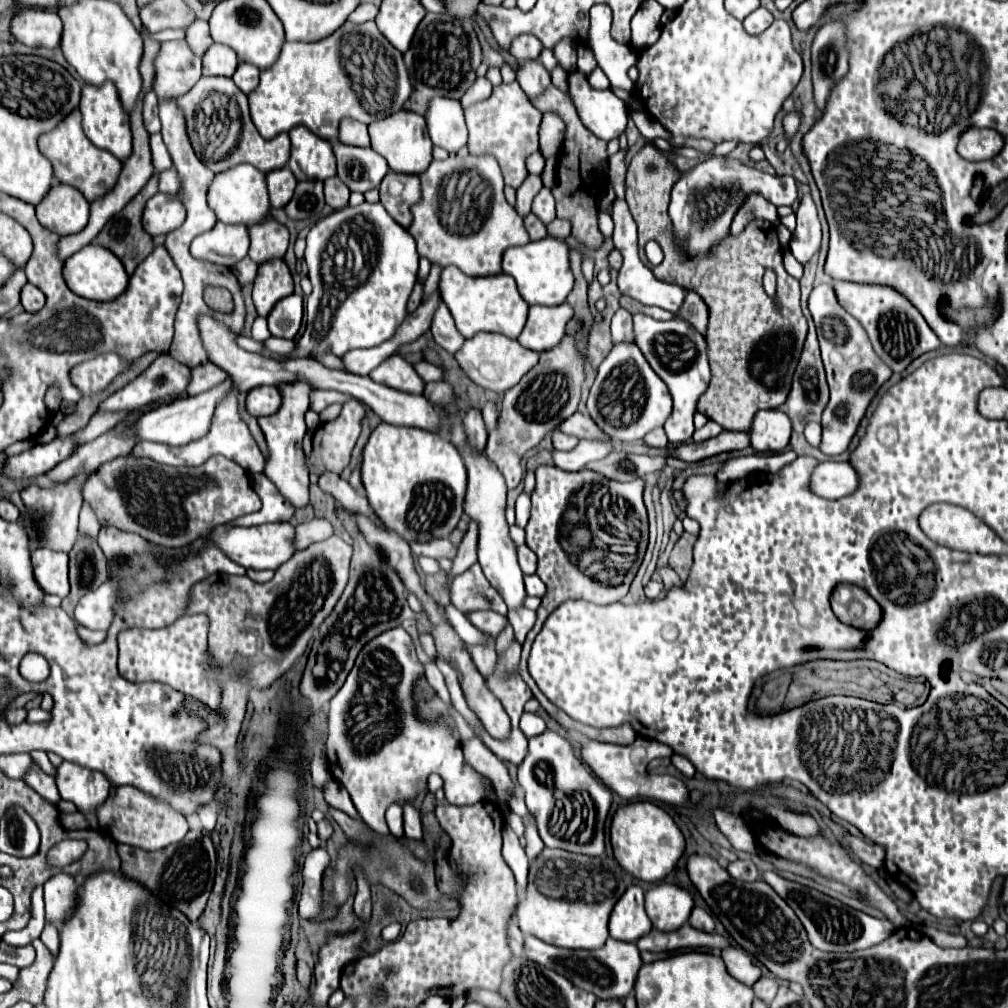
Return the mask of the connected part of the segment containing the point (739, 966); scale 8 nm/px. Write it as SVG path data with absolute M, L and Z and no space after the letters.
M730 946L730 948L722 950L722 960L724 960L728 972L746 986L754 986L754 982L762 976L756 960L740 946Z

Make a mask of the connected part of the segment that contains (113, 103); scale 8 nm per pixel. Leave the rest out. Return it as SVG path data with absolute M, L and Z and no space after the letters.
M104 82L102 86L82 86L82 98L80 98L80 112L82 112L82 128L84 134L94 142L94 146L112 152L118 160L128 158L128 152L132 150L132 132L130 132L130 120L128 114L120 102L118 90L112 82Z

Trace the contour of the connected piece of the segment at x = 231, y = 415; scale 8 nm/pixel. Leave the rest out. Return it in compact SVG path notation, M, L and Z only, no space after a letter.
M234 386L232 392L228 394L228 398L218 404L218 408L214 412L214 418L212 418L212 426L210 426L206 436L202 436L202 438L198 438L198 440L190 442L190 444L184 444L184 446L168 446L168 444L158 444L158 442L144 440L144 442L134 446L132 454L136 458L150 458L150 460L154 460L158 464L166 464L166 466L200 466L210 456L222 454L222 456L234 460L236 464L244 466L244 470L248 470L248 474L262 472L266 458L258 450L248 426L240 420L240 416L238 416L238 400L236 398L238 398L238 390Z

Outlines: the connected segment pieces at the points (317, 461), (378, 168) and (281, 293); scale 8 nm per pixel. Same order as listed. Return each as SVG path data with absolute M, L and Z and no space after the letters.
M350 400L350 402L346 402L342 406L342 412L340 412L338 418L320 424L314 430L314 436L312 436L312 454L306 456L306 468L308 468L308 472L314 472L318 476L324 474L324 472L342 474L342 470L350 462L352 448L354 448L354 444L356 444L356 440L360 436L362 420L364 420L364 406L360 402L356 402L356 400Z
M340 142L334 144L338 160L338 176L352 192L368 192L378 188L388 172L388 162L372 148L356 148Z
M282 258L268 260L258 266L258 276L254 280L254 306L260 316L266 316L274 302L282 300L284 296L290 296L294 292L292 274Z

